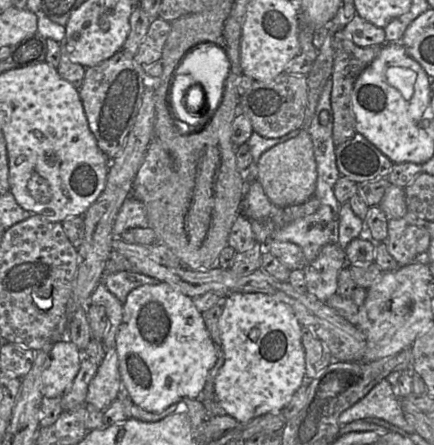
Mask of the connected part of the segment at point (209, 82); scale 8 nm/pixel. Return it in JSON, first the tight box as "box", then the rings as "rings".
{"box":[174,43,230,115],"rings":[[[210,43],[209,45],[204,45],[197,49],[185,60],[184,64],[178,71],[178,76],[176,77],[174,84],[176,84],[178,90],[185,90],[183,93],[184,97],[186,90],[188,90],[189,87],[191,87],[191,89],[194,87],[194,85],[192,86],[193,82],[199,83],[204,90],[204,94],[202,94],[202,90],[200,89],[200,99],[196,98],[194,101],[201,101],[203,106],[202,113],[208,115],[209,111],[214,111],[222,102],[225,90],[225,79],[229,71],[230,63],[225,51],[220,46]]]}

